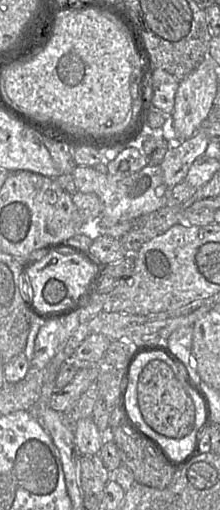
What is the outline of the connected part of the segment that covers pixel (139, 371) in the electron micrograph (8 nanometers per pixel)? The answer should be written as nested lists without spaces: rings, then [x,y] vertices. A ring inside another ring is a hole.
[[[160,351],[141,354],[130,371],[125,396],[129,417],[155,439],[175,463],[183,461],[194,449],[204,422],[204,410],[198,395],[175,373],[171,360]]]

